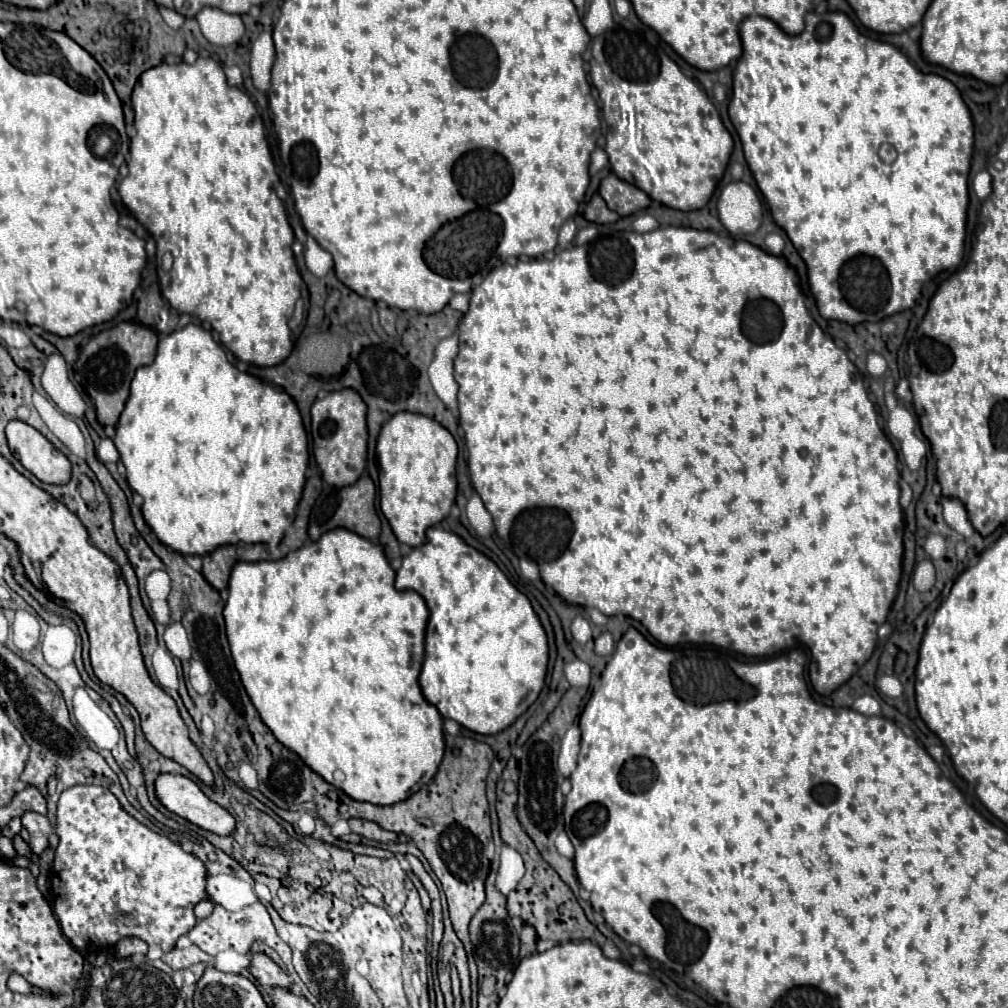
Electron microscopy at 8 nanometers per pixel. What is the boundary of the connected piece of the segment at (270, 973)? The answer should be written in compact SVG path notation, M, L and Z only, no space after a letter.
M251 951L249 961L251 961L249 973L257 979L259 985L263 985L263 987L277 987L277 985L279 987L291 987L287 973L283 973L281 967L271 957L267 957L265 953Z

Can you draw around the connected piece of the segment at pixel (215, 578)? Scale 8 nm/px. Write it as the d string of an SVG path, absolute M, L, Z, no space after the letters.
M219 547L217 551L213 551L211 555L203 557L203 577L207 579L207 583L217 589L217 591L225 591L229 585L229 573L231 573L231 561L225 555L225 549Z

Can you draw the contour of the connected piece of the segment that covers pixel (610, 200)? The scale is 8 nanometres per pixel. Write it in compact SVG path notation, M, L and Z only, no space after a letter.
M609 173L601 181L599 195L605 199L609 209L619 213L621 217L623 215L633 215L633 213L637 213L641 209L647 209L651 205L651 199L649 199L647 193L643 193L635 185L629 185L625 181L621 181L613 173Z

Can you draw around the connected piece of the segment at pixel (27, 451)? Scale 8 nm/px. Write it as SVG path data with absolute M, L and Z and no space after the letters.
M13 419L5 429L11 453L39 481L49 485L65 485L71 479L69 459L55 449L37 429Z

